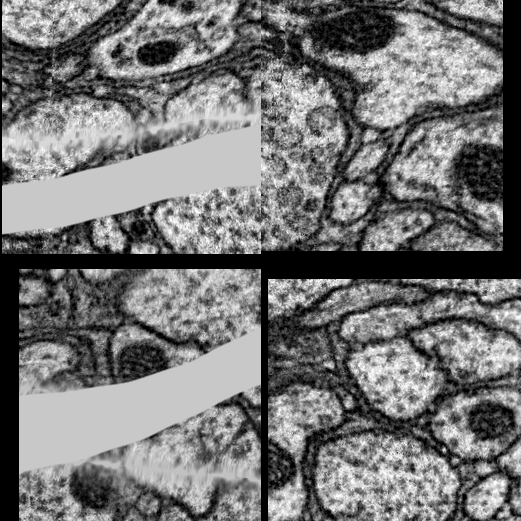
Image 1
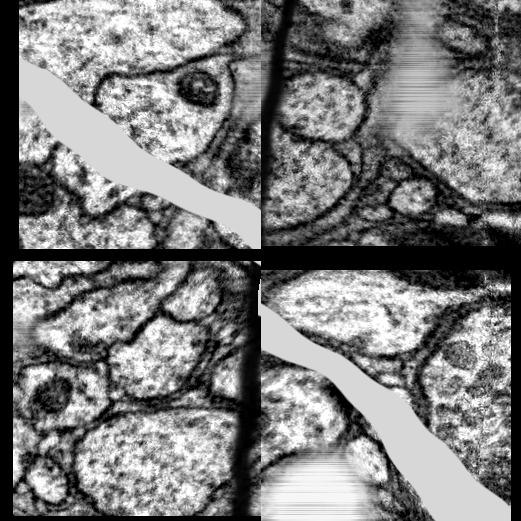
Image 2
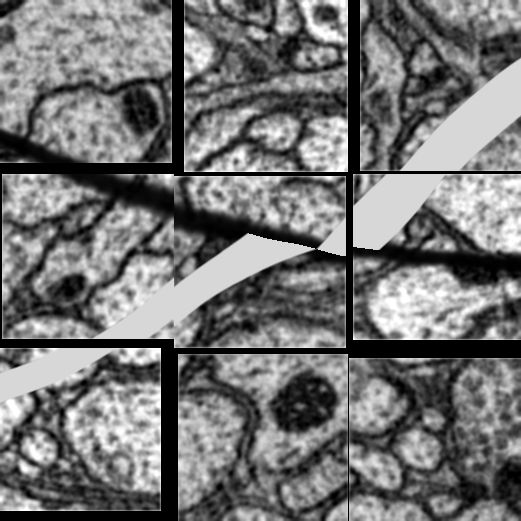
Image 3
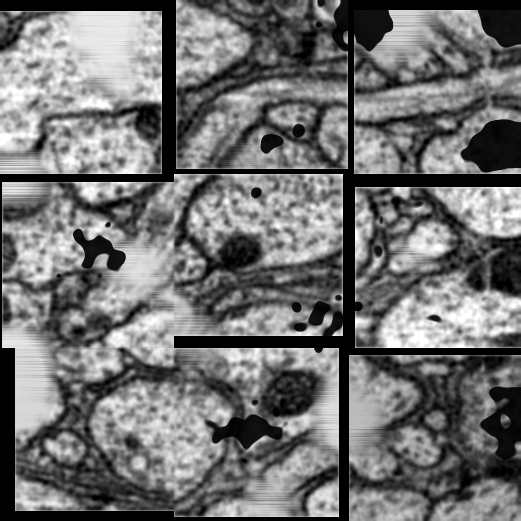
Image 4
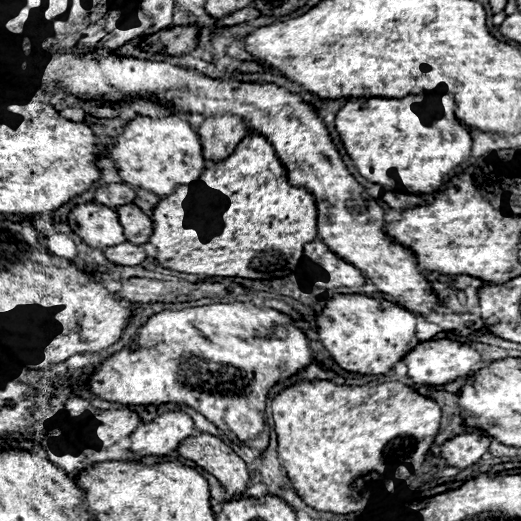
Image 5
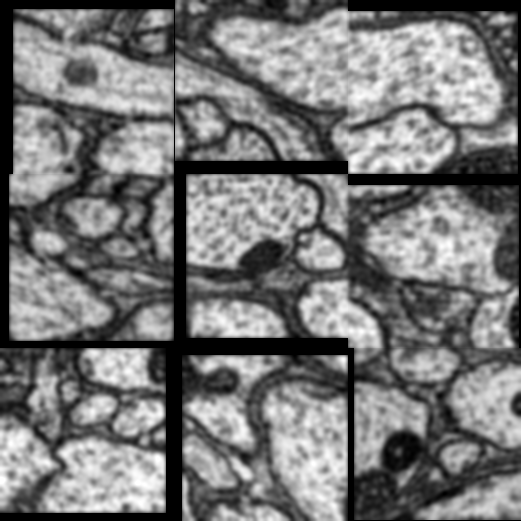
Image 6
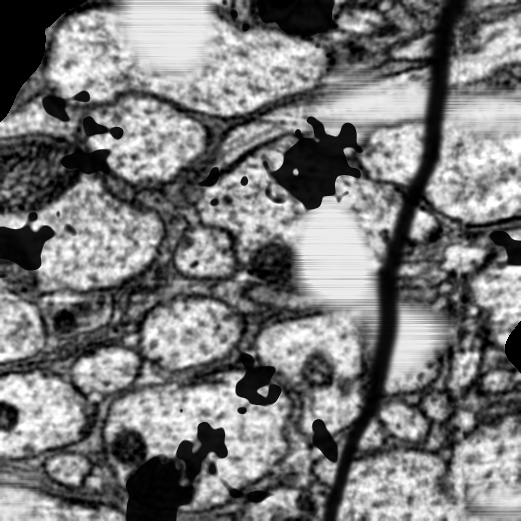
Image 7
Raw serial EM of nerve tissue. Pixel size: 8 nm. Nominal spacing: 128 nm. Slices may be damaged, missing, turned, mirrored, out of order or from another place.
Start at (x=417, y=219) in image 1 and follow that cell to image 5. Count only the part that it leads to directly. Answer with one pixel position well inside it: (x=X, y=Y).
(x=158, y=438)

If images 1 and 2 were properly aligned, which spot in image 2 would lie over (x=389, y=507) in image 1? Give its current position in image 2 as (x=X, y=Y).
(x=140, y=485)

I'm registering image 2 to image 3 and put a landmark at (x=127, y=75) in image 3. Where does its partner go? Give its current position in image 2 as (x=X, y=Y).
(x=185, y=60)

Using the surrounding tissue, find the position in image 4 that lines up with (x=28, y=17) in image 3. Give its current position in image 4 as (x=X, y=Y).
(x=28, y=44)

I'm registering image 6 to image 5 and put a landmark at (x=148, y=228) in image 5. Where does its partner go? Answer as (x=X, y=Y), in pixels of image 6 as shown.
(x=154, y=220)

